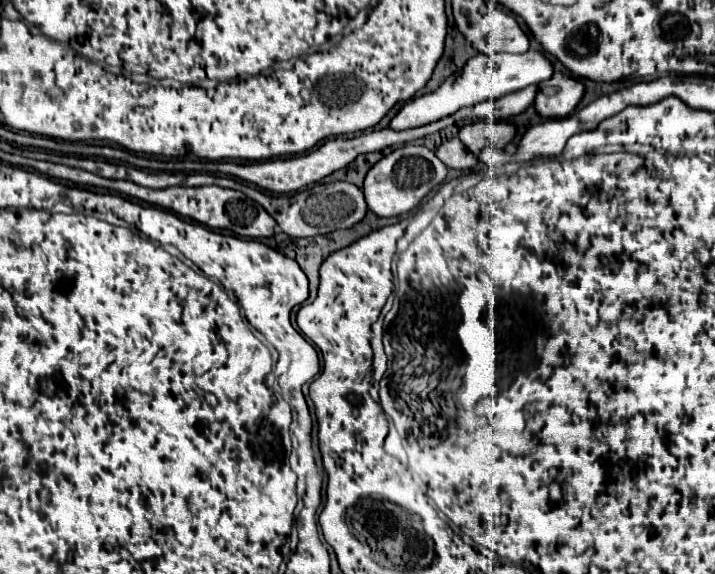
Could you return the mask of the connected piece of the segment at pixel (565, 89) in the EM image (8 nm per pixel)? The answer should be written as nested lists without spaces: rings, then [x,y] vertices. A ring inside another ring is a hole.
[[[562,72],[552,74],[552,78],[538,84],[538,94],[534,108],[542,118],[564,118],[584,96],[582,82],[566,76]]]

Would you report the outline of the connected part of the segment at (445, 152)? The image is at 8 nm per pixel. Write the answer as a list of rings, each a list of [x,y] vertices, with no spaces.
[[[450,138],[446,142],[442,142],[436,148],[436,156],[448,166],[448,168],[456,168],[456,170],[468,170],[472,166],[476,166],[476,156],[470,154],[464,146],[460,146],[462,142],[458,142],[456,138]]]

